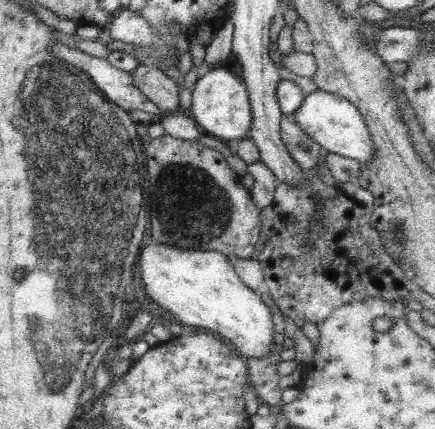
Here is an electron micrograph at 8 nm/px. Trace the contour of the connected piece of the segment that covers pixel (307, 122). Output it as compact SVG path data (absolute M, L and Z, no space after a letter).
M315 89L313 92L304 94L303 103L291 116L303 133L307 133L319 144L319 147L325 148L327 152L358 160L361 164L369 163L372 159L373 141L369 136L364 116L361 116L356 106L344 97Z

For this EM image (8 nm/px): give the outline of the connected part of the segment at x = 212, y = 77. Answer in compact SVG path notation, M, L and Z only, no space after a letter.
M221 65L203 69L191 91L189 115L205 132L208 132L208 135L211 137L222 140L223 142L229 141L230 143L241 140L241 138L247 134L247 130L251 130L252 126L251 102L247 100L245 87L246 86L243 86L235 76L231 76L227 70L221 70Z

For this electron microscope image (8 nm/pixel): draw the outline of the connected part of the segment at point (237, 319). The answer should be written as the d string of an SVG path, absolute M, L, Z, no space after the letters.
M146 244L141 248L139 259L141 282L146 296L163 311L168 312L179 323L207 329L231 345L242 358L266 356L272 344L271 310L260 300L259 292L249 290L239 280L224 253L207 250L187 250L171 247L171 244Z

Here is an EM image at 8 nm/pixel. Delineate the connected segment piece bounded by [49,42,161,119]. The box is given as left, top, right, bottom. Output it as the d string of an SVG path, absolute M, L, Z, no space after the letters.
M59 42L51 44L49 49L57 60L65 61L85 71L97 88L105 93L108 100L125 111L143 111L151 114L155 119L161 114L155 104L143 96L141 91L131 83L131 75L109 65L106 59L89 56L79 49L69 48Z

